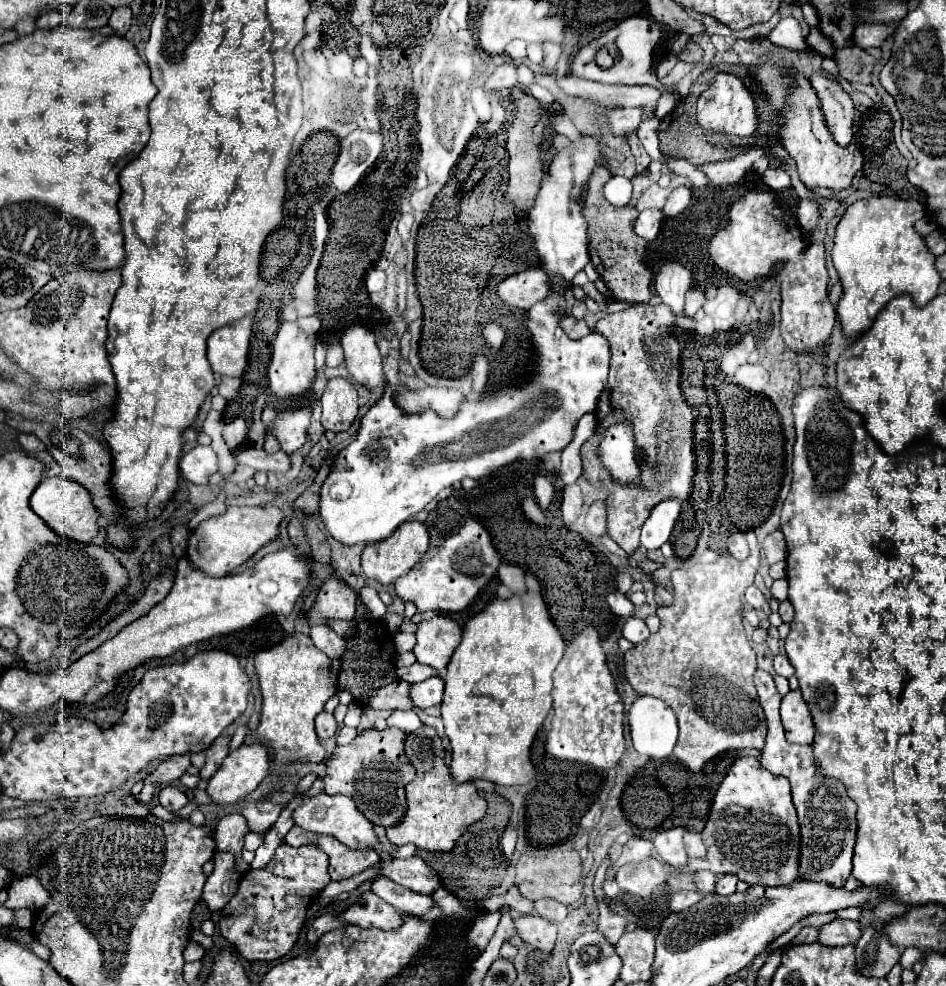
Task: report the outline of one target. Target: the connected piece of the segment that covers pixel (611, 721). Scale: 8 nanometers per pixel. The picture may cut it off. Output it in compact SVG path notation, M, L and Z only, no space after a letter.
M588 626L584 632L580 632L566 648L558 668L554 670L554 716L552 716L552 730L548 732L548 742L546 742L546 752L558 760L568 760L568 762L580 762L588 764L592 770L608 770L618 764L622 758L626 746L624 746L624 730L622 730L622 718L624 718L624 706L622 698L616 692L614 678L606 666L606 656L600 646L598 632Z

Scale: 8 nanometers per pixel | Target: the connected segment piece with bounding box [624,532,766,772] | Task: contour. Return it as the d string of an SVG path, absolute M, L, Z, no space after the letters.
M704 532L704 534L700 536L700 540L698 540L697 547L692 555L686 560L679 559L680 564L684 564L684 568L672 572L674 602L672 602L670 606L666 606L666 608L658 608L658 618L662 620L660 630L658 630L656 634L648 636L646 642L636 644L632 650L628 650L628 652L624 654L624 676L626 676L626 680L630 682L630 686L634 688L634 692L640 694L640 696L644 696L644 694L646 694L646 696L656 696L656 698L664 700L664 702L674 710L674 714L676 714L676 724L680 726L680 736L676 738L676 743L678 739L678 744L676 744L676 748L674 748L674 756L676 756L678 762L682 762L682 764L684 764L688 770L692 770L692 772L700 772L702 766L704 766L710 758L714 758L714 756L718 756L718 754L722 754L722 752L726 752L726 750L742 750L742 748L756 748L756 750L762 750L762 748L764 748L764 742L766 742L766 718L764 718L764 712L762 712L760 702L758 702L758 698L756 698L756 688L754 688L754 682L752 682L752 676L754 676L754 672L756 672L756 654L754 654L754 650L750 648L750 642L748 642L748 638L746 638L746 634L744 634L742 616L740 616L740 608L744 606L744 604L742 604L744 590L746 590L746 586L750 586L750 584L754 582L754 574L756 574L756 570L758 570L760 548L754 544L754 546L752 546L752 552L750 552L750 558L748 558L748 560L742 560L742 562L740 562L740 560L734 560L732 556L726 554L726 556L720 556L716 562L709 564L706 563L705 558L709 553L708 542L710 537L711 536L706 536L706 532Z

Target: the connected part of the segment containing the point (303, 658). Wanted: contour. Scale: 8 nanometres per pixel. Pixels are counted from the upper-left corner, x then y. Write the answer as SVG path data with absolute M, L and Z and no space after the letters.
M294 632L272 648L260 650L256 654L254 666L260 676L260 690L264 698L262 720L256 730L256 738L262 742L270 740L278 766L286 766L294 760L322 762L324 748L318 742L314 718L324 710L326 700L338 690L336 680L330 678L330 660L326 654L314 646L310 636Z

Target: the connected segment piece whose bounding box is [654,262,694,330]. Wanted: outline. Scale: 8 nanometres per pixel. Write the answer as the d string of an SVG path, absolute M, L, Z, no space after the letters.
M664 262L654 278L656 294L662 298L664 304L672 308L678 316L678 326L684 330L694 330L694 320L684 316L684 294L692 284L692 274L678 262Z

